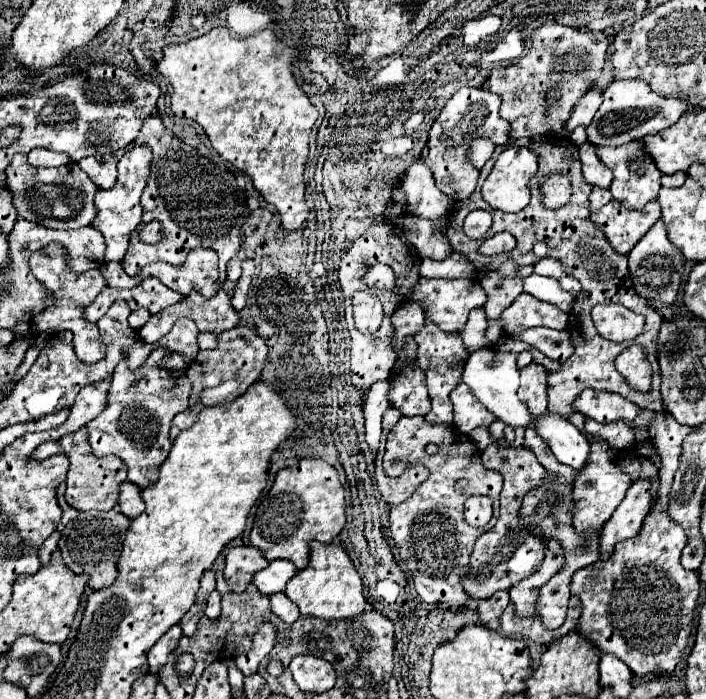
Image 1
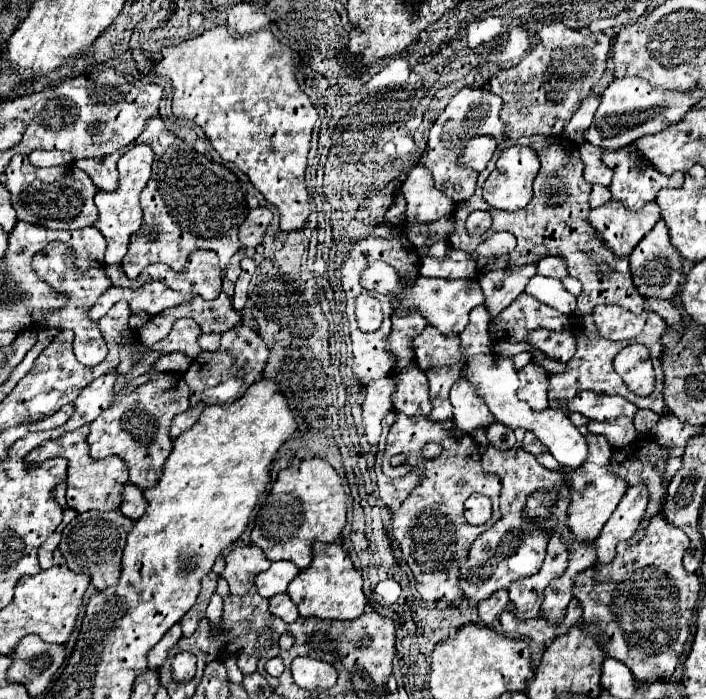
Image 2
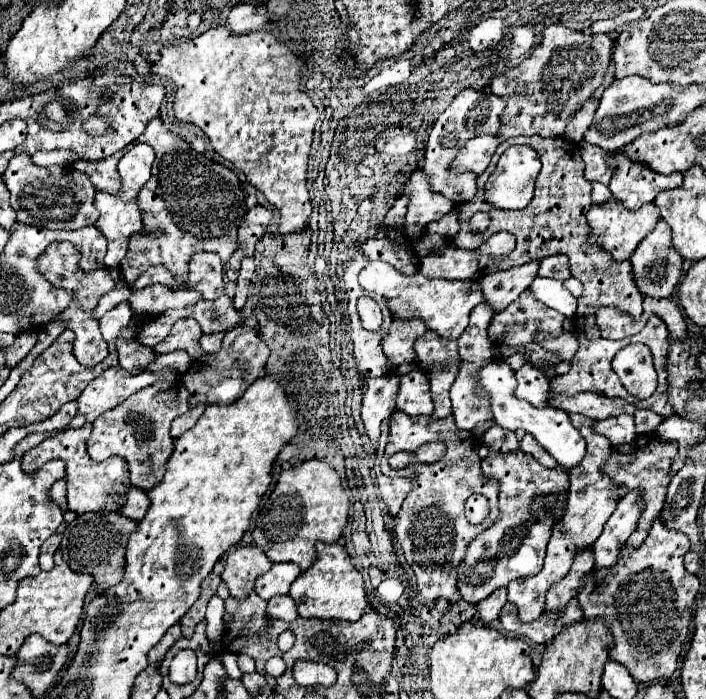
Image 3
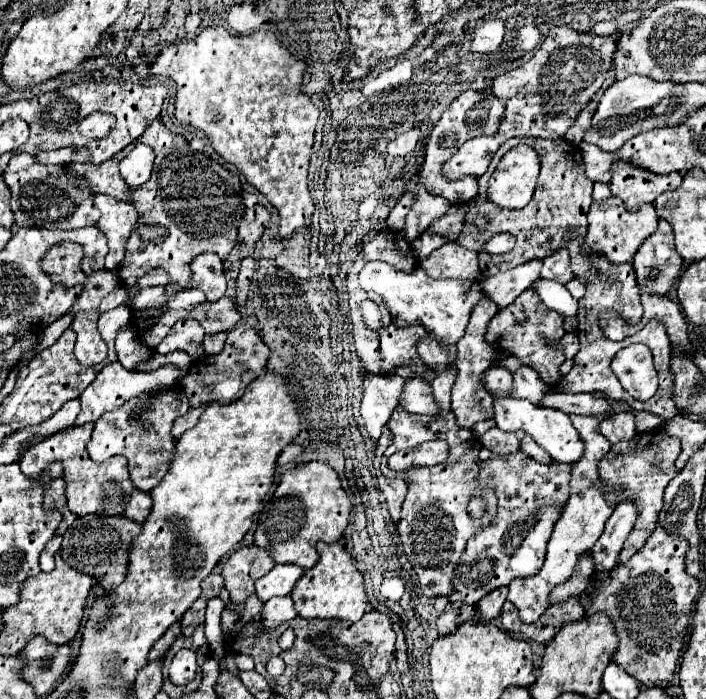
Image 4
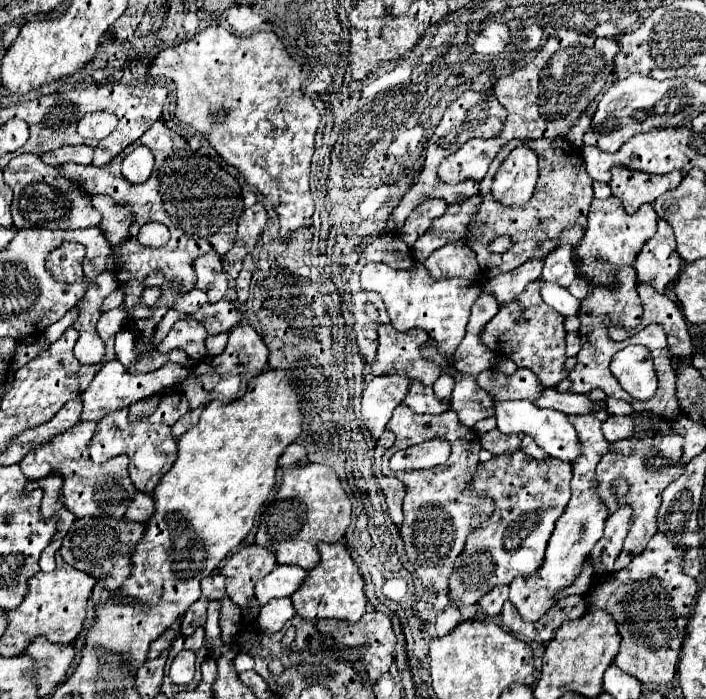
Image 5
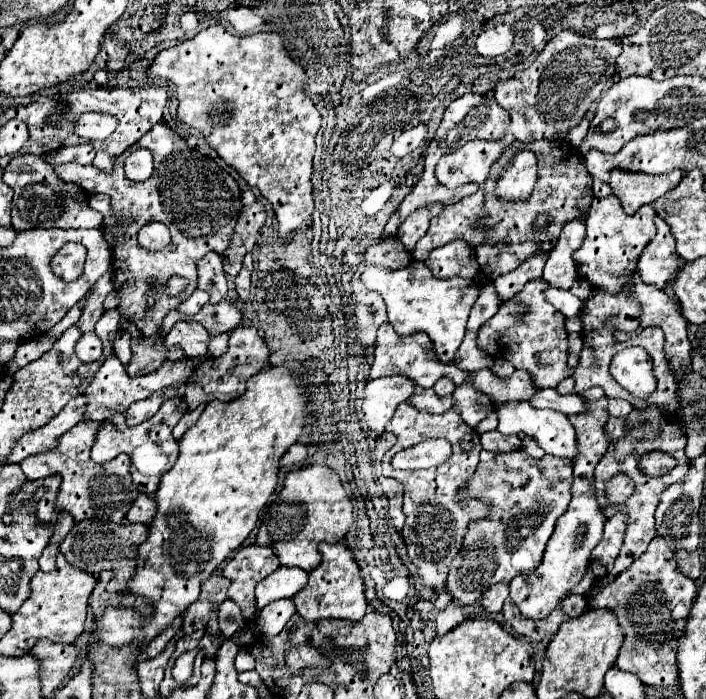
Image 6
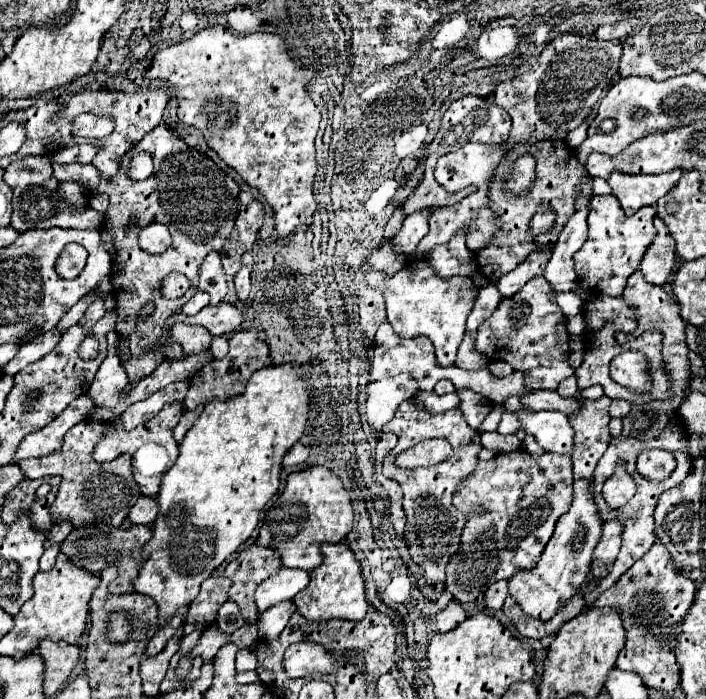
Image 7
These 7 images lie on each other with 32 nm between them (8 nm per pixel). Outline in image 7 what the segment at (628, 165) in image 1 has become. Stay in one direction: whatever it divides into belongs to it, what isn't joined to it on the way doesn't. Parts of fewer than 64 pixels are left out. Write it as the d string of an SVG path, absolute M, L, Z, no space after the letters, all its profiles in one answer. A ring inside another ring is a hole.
M676 168L668 174L644 176L644 174L624 174L612 172L608 184L612 186L612 194L620 200L624 212L632 216L642 206L652 206L660 196L672 190L682 176L682 170Z

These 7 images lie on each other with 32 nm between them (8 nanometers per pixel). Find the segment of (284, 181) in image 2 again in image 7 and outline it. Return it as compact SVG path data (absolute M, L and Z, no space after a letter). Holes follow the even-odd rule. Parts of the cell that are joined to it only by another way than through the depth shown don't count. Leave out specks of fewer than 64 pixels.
M210 26L200 30L190 40L158 50L152 66L148 68L148 76L166 78L174 84L178 98L178 120L198 128L208 146L216 150L216 154L250 186L258 188L274 210L274 222L282 238L314 214L314 138L320 126L320 110L306 92L306 70L294 64L286 52L284 40L278 34L258 32L250 36L234 36L224 26Z

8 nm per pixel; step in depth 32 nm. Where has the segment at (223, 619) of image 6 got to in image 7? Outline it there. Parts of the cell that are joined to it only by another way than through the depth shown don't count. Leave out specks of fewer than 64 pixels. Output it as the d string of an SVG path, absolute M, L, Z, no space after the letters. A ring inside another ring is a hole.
M230 600L220 606L216 622L218 622L218 628L220 628L224 634L232 634L232 632L236 632L240 626L246 624L244 618L242 618L242 614L240 614L240 610L238 610L238 606L236 606L234 602L230 602Z

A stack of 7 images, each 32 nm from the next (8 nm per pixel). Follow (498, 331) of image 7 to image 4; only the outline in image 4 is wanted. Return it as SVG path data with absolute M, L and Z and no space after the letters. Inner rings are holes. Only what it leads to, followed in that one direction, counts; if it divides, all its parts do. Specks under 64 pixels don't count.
M532 288L524 290L510 306L500 310L494 320L490 320L488 330L486 330L486 340L500 350L508 350L510 354L518 356L522 364L534 368L550 386L560 378L560 364L564 362L564 354L560 348L548 348L548 342L558 340L564 334L562 328L564 316L558 314L556 310L550 310L548 306L542 304L542 300L536 296Z

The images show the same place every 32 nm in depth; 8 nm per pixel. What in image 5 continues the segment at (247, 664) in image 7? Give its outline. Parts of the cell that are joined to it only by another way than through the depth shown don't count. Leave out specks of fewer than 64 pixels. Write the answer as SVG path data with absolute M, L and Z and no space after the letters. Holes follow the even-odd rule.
M238 654L236 658L234 658L234 668L236 668L236 672L244 672L244 670L254 670L254 660L252 660L252 656L248 656L248 654Z

